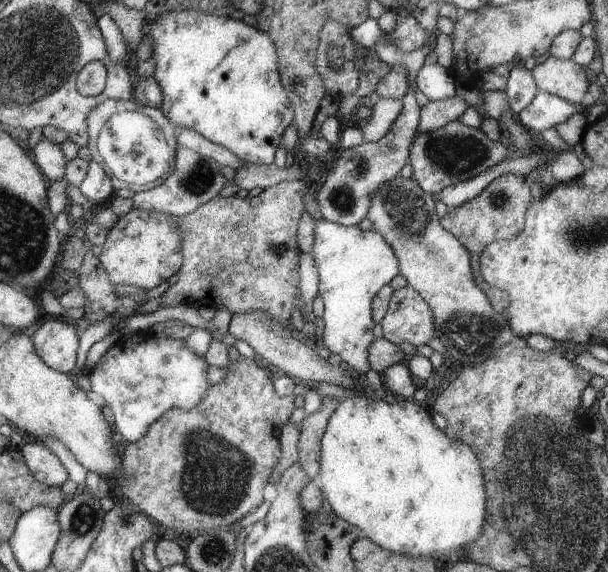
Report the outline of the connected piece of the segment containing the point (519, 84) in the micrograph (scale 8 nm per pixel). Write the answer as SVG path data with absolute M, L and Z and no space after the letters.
M524 65L514 66L507 80L510 108L515 116L539 93L534 75Z

